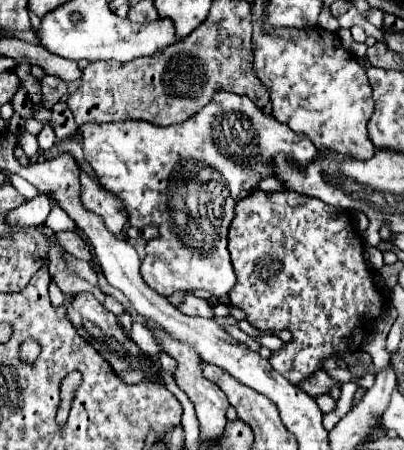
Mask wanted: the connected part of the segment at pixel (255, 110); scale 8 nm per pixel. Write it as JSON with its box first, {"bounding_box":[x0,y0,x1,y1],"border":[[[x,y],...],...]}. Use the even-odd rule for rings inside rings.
{"bounding_box":[81,91,317,295],"border":[[[217,91],[215,99],[207,103],[207,107],[199,109],[191,119],[167,127],[159,127],[145,121],[123,121],[123,123],[85,123],[81,129],[83,135],[83,153],[87,163],[93,167],[101,185],[115,193],[121,203],[127,207],[131,227],[147,227],[155,225],[159,229],[159,237],[147,241],[145,259],[141,263],[141,275],[149,287],[153,287],[161,295],[171,295],[175,291],[195,291],[203,289],[211,295],[227,295],[235,285],[235,273],[227,251],[227,231],[231,227],[231,219],[235,217],[235,203],[251,195],[261,179],[271,177],[271,167],[267,167],[267,159],[271,155],[287,155],[287,159],[295,159],[295,165],[303,167],[303,163],[311,163],[317,155],[317,147],[305,137],[295,135],[287,125],[273,119],[273,115],[265,113],[255,105],[247,95],[231,95],[229,91]],[[189,197],[197,197],[197,207],[189,207]],[[181,203],[189,207],[189,215],[181,215]]]}

